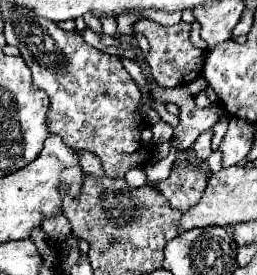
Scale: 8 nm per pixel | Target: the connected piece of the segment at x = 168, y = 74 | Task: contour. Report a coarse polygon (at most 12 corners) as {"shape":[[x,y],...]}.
{"shape":[[137,22],[149,40],[147,64],[163,88],[201,76],[205,52],[191,26]]}

